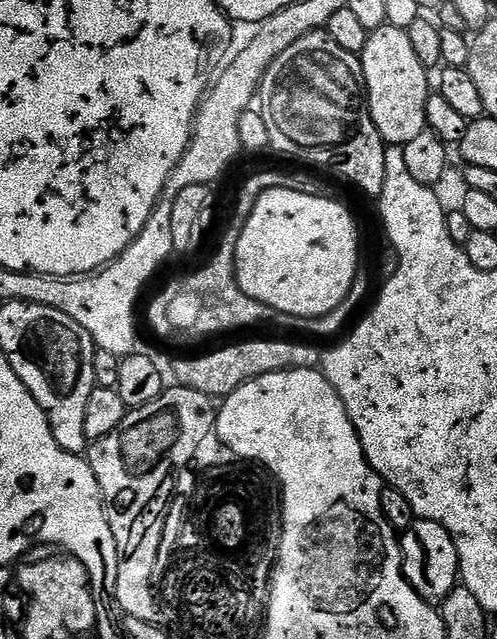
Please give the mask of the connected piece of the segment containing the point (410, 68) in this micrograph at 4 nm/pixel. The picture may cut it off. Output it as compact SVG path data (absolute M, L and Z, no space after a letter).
M376 28L360 52L369 113L382 140L389 146L403 146L427 130L427 102L431 95L431 72L419 62L404 28Z

